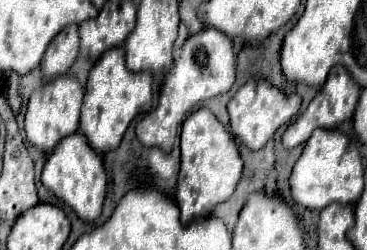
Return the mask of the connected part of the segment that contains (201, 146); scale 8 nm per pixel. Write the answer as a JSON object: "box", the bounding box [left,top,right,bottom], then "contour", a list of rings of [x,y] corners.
{"box":[176,108,242,224],"contour":[[[200,108],[184,120],[180,148],[182,164],[176,184],[176,204],[180,208],[182,224],[188,224],[194,218],[210,216],[218,204],[234,194],[242,178],[242,158],[232,134],[208,108]]]}

